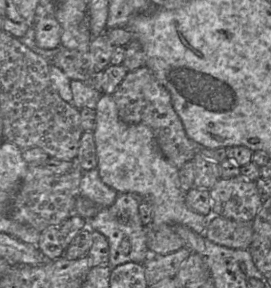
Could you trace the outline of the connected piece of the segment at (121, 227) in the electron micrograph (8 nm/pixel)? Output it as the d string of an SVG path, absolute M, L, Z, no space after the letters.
M118 193L114 203L101 209L95 216L86 220L86 228L103 234L109 244L110 270L126 262L142 264L148 253L146 244L147 227L142 224L139 215L139 200L132 193Z

